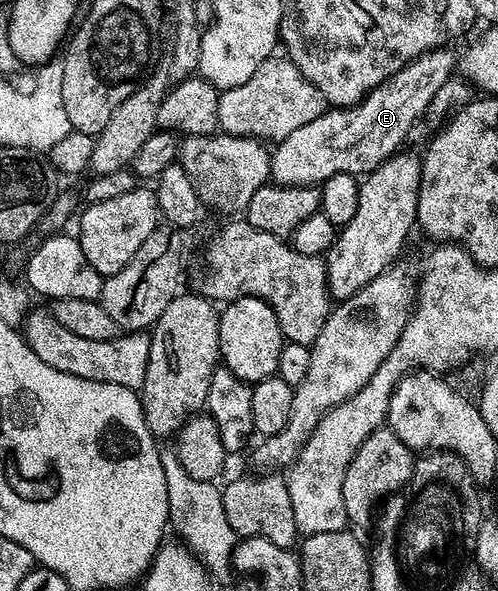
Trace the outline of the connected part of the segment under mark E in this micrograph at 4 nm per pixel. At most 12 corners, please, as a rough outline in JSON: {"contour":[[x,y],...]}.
{"contour":[[431,49],[274,146],[270,180],[366,175],[457,69]]}

